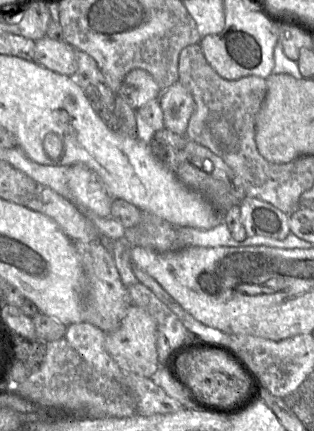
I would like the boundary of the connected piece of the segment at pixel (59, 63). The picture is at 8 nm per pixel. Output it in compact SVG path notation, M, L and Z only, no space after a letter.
M47 36L35 41L33 61L62 75L72 76L77 71L75 48L65 41L53 40Z

